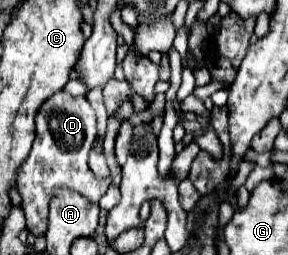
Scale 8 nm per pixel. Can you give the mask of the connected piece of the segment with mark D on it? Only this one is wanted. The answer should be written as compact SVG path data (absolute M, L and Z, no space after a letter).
M66 90L54 94L42 104L36 118L36 140L32 146L30 156L18 168L18 182L16 188L22 196L22 210L26 214L26 230L34 236L42 236L46 232L46 218L48 218L48 200L54 188L70 188L84 194L88 200L98 202L112 178L102 178L96 182L94 172L88 168L88 152L96 138L96 114L94 108L86 98L74 98Z

